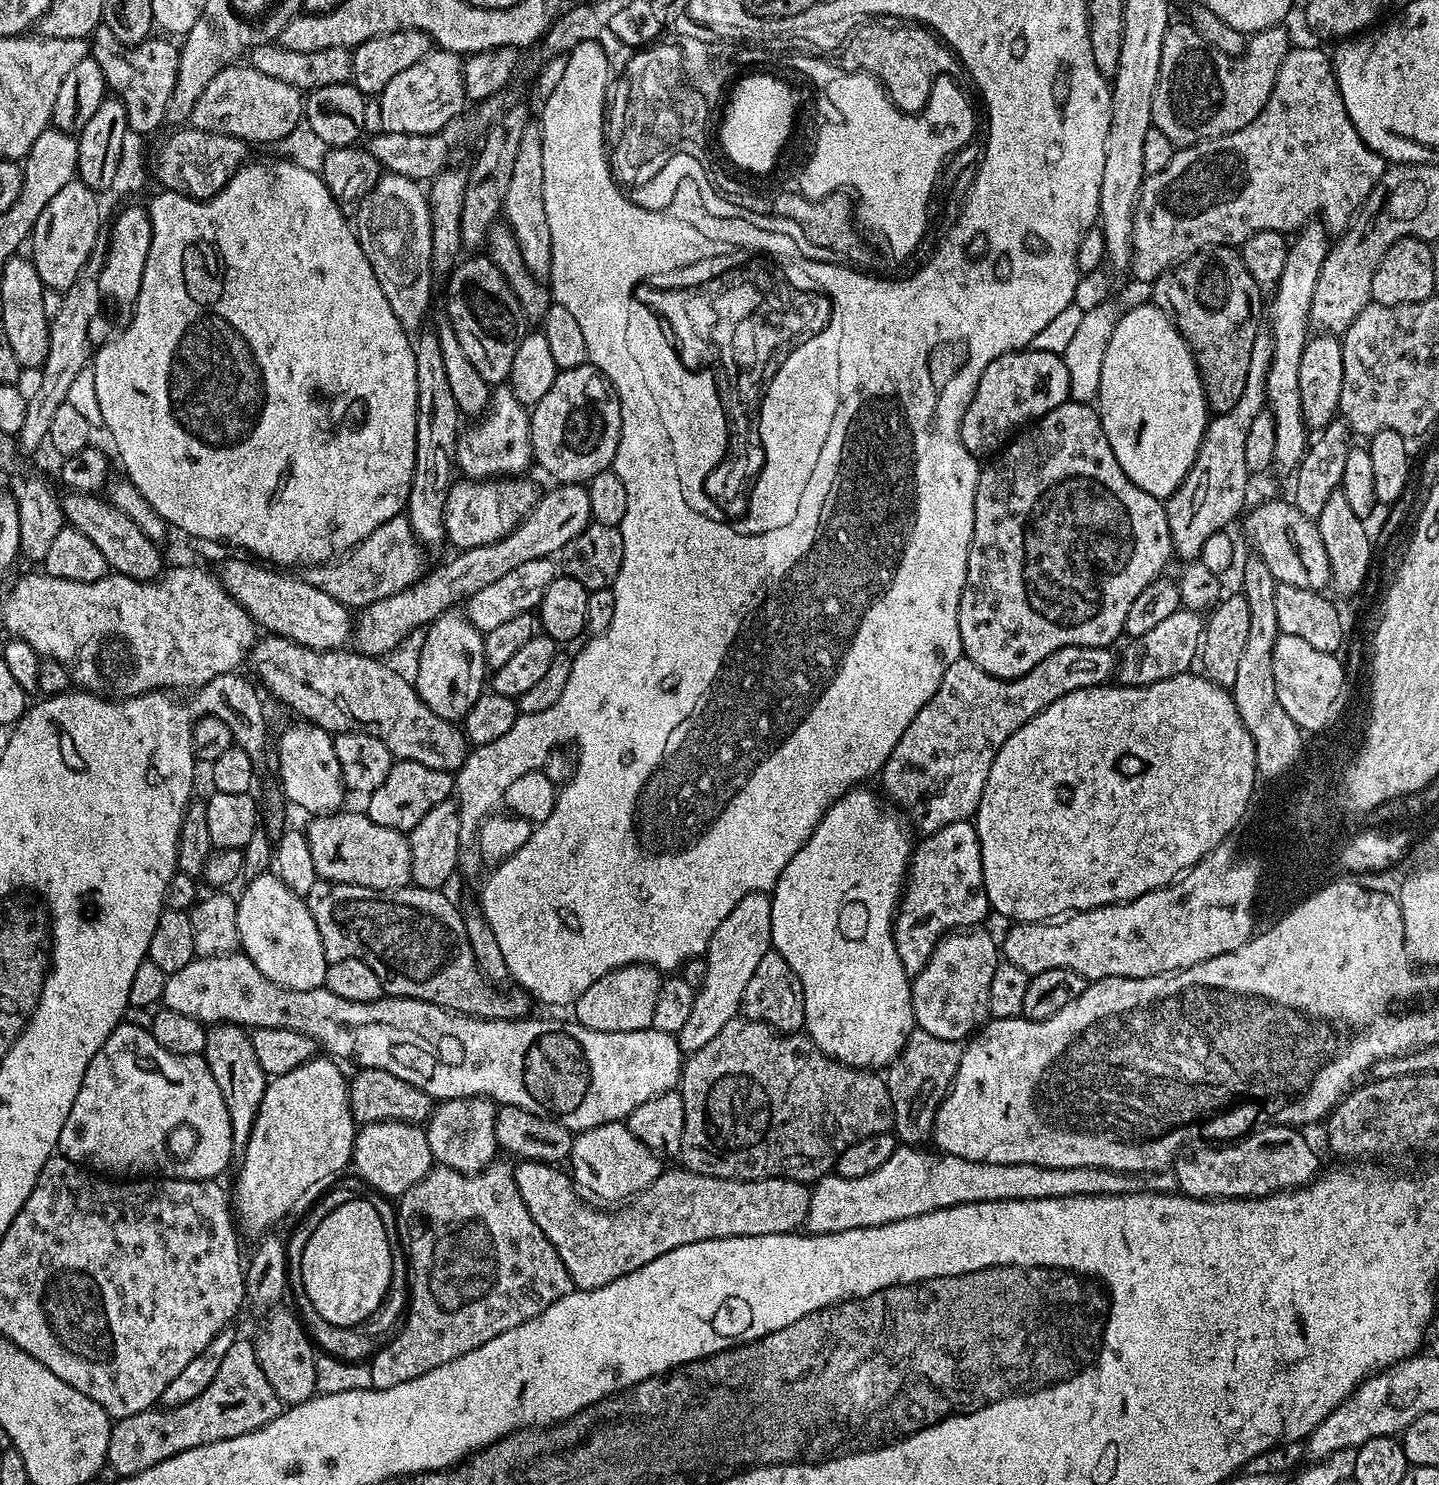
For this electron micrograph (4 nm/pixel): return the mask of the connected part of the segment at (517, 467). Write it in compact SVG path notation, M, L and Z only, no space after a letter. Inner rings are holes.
M496 386L492 389L492 401L489 402L483 416L463 429L460 441L456 444L457 469L469 480L486 480L489 478L503 478L506 476L519 476L527 473L528 467L533 467L532 455L532 421L530 412L525 405L514 398L511 388Z

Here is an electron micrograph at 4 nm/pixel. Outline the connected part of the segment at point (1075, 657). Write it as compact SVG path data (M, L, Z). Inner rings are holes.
M1066 646L1050 654L1050 658L1042 658L1034 670L1013 680L999 680L996 676L986 674L986 670L974 666L974 662L966 658L956 660L954 666L942 674L942 682L930 702L926 702L926 706L914 714L914 722L906 726L902 738L898 738L898 746L894 746L890 758L880 769L878 781L884 787L883 795L903 809L915 831L920 831L920 834L942 830L942 826L950 826L950 822L972 820L980 805L982 790L998 750L1002 750L1004 743L1023 724L1033 720L1058 698L1079 688L1107 685L1113 679L1118 663L1117 653L1112 651L1111 647Z

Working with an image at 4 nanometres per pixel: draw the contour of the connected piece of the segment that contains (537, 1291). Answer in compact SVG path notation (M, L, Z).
M500 1163L488 1164L473 1176L467 1176L458 1170L450 1170L443 1166L433 1166L415 1186L399 1197L396 1221L410 1265L410 1303L407 1305L402 1327L375 1356L371 1357L373 1388L402 1386L402 1382L410 1382L410 1378L418 1378L438 1366L446 1366L446 1362L454 1362L462 1358L462 1354L470 1354L470 1350L478 1350L478 1346L490 1342L490 1338L498 1338L498 1334L506 1330L514 1330L514 1326L522 1326L522 1322L530 1322L538 1314L542 1314L542 1310L558 1302L558 1298L573 1291L572 1279L566 1266L562 1266L562 1258L558 1258L558 1250L554 1250L554 1246L550 1246L550 1238L546 1238L546 1234L538 1230L538 1222L530 1218L530 1210L526 1210L526 1202L522 1202L522 1194L518 1194L513 1165Z

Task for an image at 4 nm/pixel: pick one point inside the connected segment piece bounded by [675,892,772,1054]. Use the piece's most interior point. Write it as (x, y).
(745, 934)

